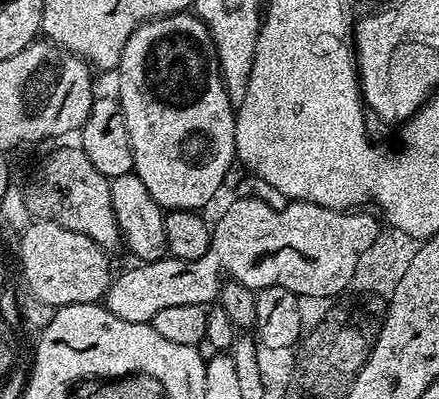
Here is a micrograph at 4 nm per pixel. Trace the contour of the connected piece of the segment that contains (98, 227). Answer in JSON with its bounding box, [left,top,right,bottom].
[24,147,123,250]

